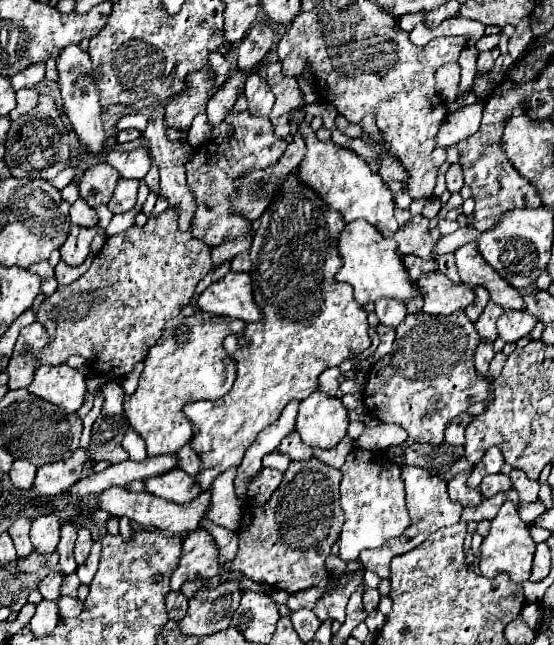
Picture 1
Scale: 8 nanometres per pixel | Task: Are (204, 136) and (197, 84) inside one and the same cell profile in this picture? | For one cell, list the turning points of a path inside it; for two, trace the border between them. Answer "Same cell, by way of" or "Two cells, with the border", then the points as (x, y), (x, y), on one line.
Two cells, with the border (187, 132), (187, 130), (191, 127), (195, 115), (205, 111)

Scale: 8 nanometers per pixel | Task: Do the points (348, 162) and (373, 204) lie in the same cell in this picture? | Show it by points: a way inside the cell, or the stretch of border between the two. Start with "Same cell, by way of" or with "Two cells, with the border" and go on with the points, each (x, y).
Same cell, by way of (363, 183)

